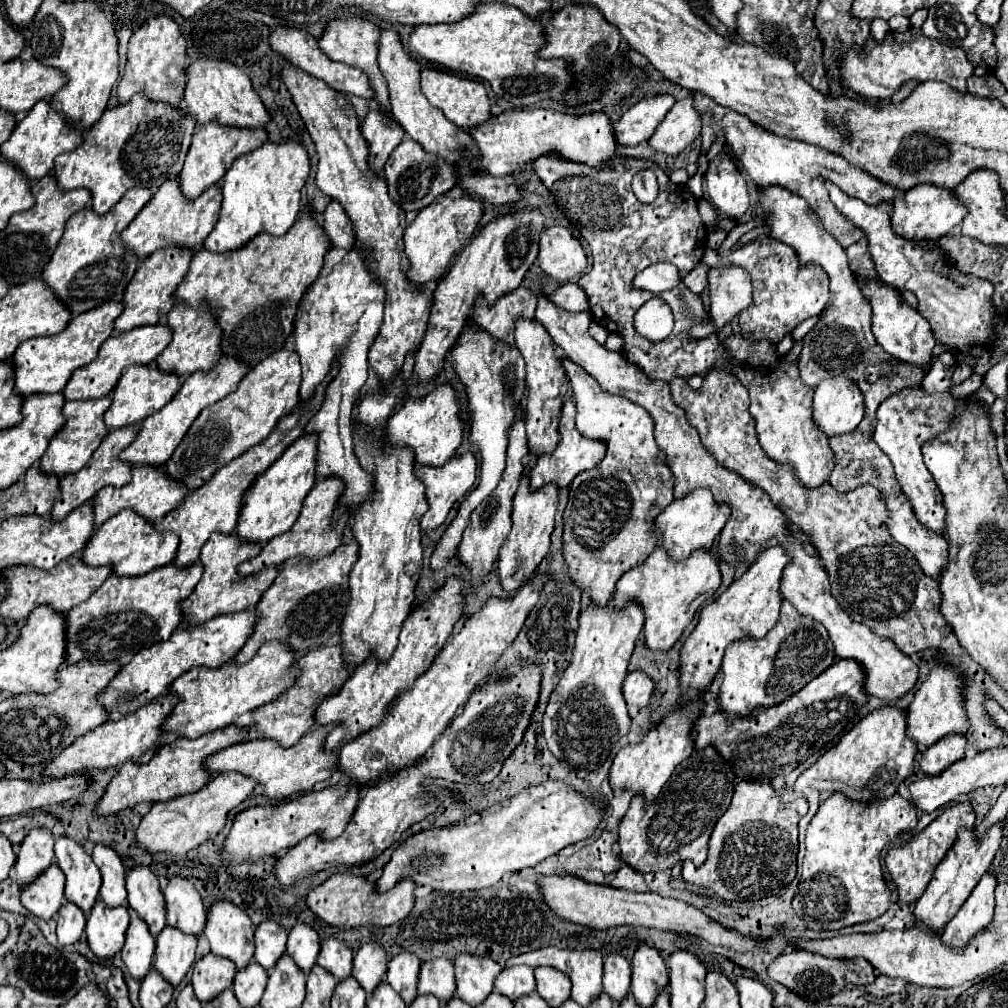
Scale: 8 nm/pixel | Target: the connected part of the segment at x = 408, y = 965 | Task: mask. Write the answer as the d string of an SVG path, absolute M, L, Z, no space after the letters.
M403 951L389 961L387 983L403 997L409 1005L417 997L417 977L419 977L421 961L415 953Z

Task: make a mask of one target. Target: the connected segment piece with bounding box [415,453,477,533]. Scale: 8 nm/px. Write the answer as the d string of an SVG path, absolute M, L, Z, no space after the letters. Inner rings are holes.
M465 453L459 457L453 457L449 463L443 467L415 467L415 475L425 483L427 489L427 501L429 501L429 511L421 519L421 529L427 533L431 529L437 529L445 519L447 513L451 511L453 503L463 499L463 495L473 487L475 477L477 477L477 459L473 453Z

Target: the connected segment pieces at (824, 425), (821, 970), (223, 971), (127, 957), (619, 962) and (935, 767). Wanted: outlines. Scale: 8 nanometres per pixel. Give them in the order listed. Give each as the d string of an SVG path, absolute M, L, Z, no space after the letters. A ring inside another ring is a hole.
M831 377L815 387L813 413L817 427L827 435L851 433L863 419L865 403L857 383L849 377Z
M803 949L779 955L769 965L767 971L773 981L789 987L793 993L797 993L809 1001L825 1001L851 983L869 985L875 981L875 969L867 959L829 959L819 953L811 953L811 951L803 951Z
M213 953L203 955L199 961L195 961L193 979L191 979L197 999L203 1005L215 999L223 989L231 987L235 973L237 973L237 967L231 963L231 959L217 957Z
M133 915L127 929L127 941L121 949L121 957L127 969L131 971L133 979L143 979L149 973L153 953L155 953L155 939L147 931L147 923L143 923L143 919Z
M609 953L603 963L603 987L605 993L619 1003L625 999L631 987L631 965L621 953Z
M947 735L947 739L939 739L935 747L929 747L921 757L921 769L927 775L939 775L949 765L965 757L965 735Z

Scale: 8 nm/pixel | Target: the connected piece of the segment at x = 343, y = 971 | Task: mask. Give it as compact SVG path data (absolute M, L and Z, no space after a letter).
M327 937L321 941L321 953L317 957L317 963L333 973L335 979L345 979L347 975L351 975L353 951L345 943L339 943L339 939Z

